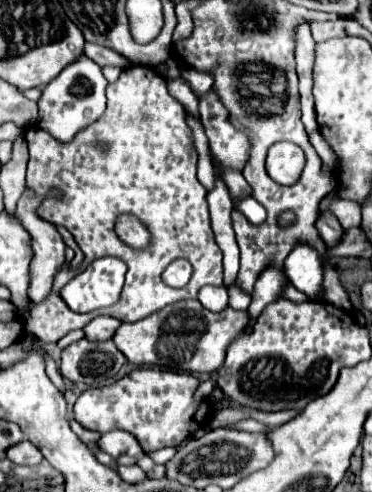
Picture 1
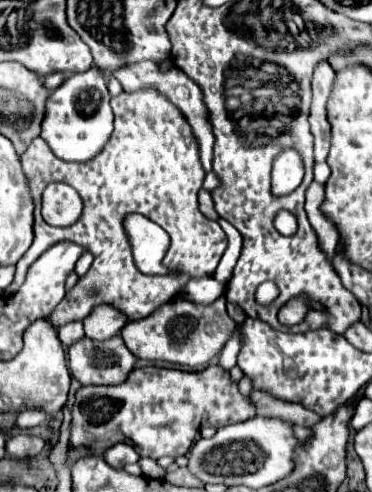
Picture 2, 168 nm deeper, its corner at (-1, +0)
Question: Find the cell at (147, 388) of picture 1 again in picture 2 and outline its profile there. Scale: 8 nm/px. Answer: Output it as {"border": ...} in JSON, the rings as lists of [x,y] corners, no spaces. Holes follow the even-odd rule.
{"border":[[[210,364],[200,372],[176,368],[136,368],[118,386],[82,386],[72,406],[72,446],[88,446],[96,454],[114,442],[130,442],[140,456],[184,456],[202,426],[226,426],[250,420],[254,408],[248,396],[238,392],[238,384],[220,366]]]}

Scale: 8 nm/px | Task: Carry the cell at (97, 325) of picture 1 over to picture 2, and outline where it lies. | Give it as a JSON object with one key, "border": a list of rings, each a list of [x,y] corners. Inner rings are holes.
{"border":[[[98,306],[84,318],[84,332],[92,340],[108,340],[116,336],[128,318],[112,306]]]}

